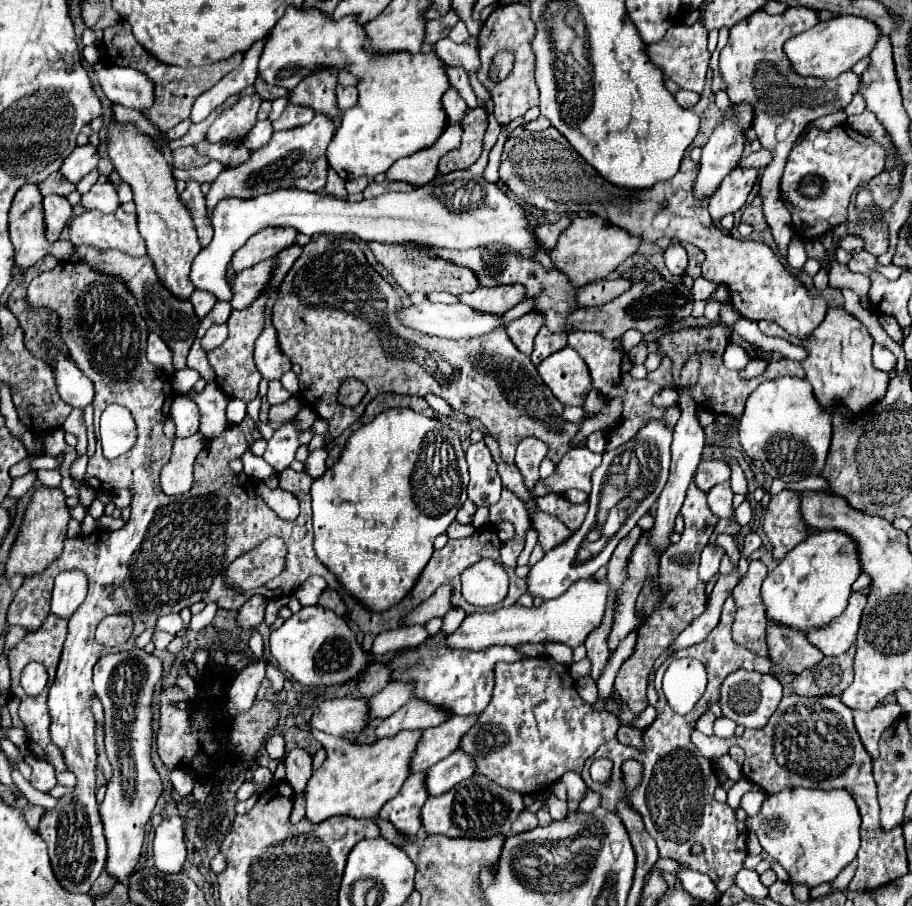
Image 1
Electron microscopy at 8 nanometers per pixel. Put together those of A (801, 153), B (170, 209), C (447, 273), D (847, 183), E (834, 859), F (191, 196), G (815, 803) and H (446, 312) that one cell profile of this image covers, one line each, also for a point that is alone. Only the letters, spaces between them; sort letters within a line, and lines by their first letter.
A D
B
C
E G
F
H

